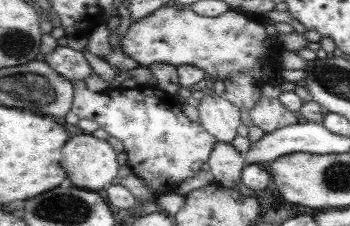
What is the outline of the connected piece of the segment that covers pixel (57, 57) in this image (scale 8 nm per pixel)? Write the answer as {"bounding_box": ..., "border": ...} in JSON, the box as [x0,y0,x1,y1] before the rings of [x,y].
{"bounding_box":[45,45,93,81],"border":[[[57,45],[52,52],[45,55],[45,61],[57,73],[71,81],[87,79],[93,73],[85,55],[81,51],[76,51],[68,46]]]}

